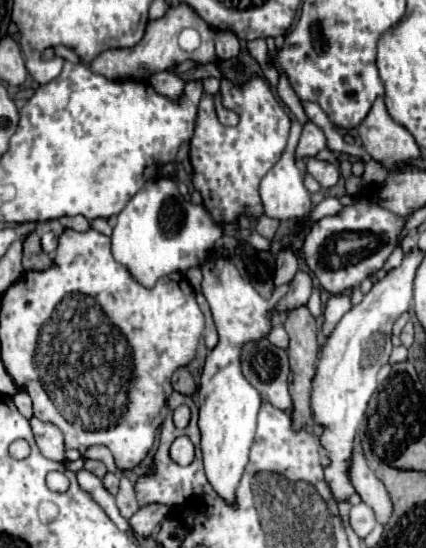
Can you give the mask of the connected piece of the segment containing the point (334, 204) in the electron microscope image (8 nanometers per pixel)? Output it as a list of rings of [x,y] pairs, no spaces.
[[[328,197],[328,199],[324,199],[324,201],[320,201],[320,203],[316,205],[316,209],[308,215],[308,219],[318,221],[318,219],[322,219],[322,217],[338,215],[338,211],[342,211],[342,207],[344,207],[344,205],[340,203],[338,197]]]

